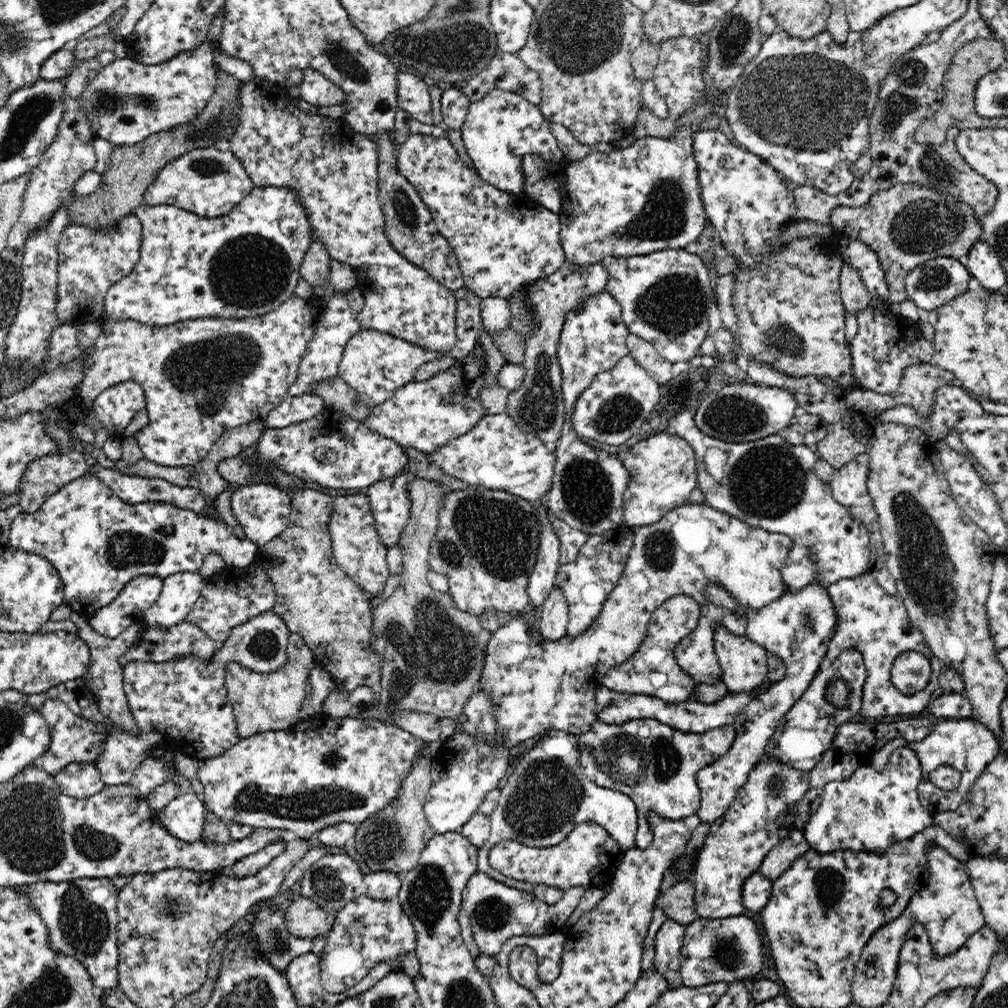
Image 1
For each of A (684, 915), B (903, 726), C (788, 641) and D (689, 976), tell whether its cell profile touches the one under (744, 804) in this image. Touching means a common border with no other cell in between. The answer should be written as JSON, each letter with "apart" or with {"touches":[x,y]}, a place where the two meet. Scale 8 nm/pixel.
{"A":{"touches":[694,898]},"B":{"touches":[799,801]},"C":{"touches":[740,787]},"D":{"touches":[722,917]}}

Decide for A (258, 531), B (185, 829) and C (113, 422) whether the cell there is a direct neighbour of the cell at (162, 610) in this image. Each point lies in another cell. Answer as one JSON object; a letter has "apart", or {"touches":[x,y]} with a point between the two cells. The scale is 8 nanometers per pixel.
{"A":"apart","B":"apart","C":"apart"}

